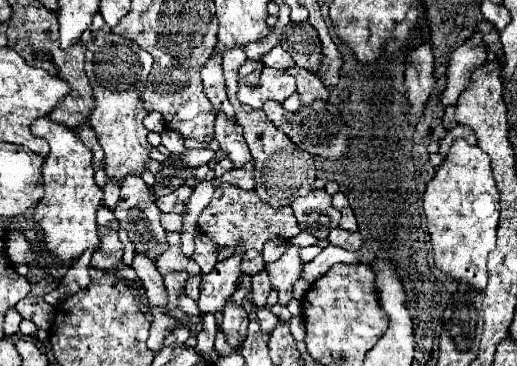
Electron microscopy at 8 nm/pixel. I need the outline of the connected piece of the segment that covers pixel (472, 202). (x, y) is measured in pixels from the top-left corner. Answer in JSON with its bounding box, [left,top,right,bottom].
[423,138,499,290]

